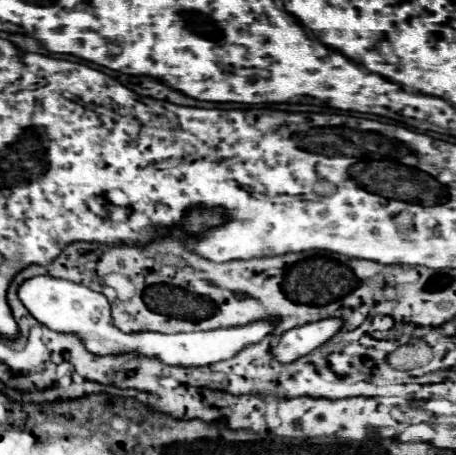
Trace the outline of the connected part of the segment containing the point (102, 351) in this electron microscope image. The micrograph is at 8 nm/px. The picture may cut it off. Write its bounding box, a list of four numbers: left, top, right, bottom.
[19,275,277,367]

